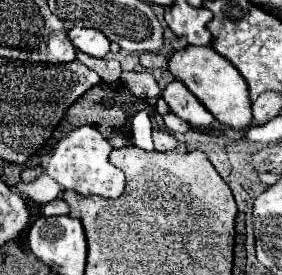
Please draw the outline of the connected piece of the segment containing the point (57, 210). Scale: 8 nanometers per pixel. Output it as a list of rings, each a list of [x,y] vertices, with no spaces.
[[[55,199],[54,201],[43,205],[42,213],[47,217],[69,215],[70,208],[63,200]]]

